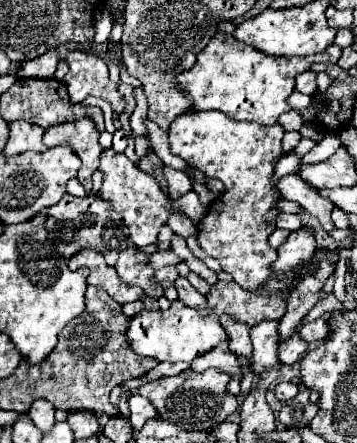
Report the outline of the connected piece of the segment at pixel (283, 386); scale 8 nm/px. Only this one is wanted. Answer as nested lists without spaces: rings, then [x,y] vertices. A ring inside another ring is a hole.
[[[280,382],[276,388],[274,388],[274,394],[280,402],[288,402],[292,400],[296,394],[298,394],[298,386],[292,384],[292,382]]]

